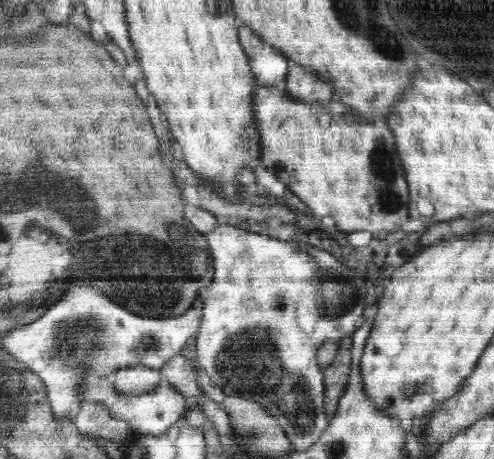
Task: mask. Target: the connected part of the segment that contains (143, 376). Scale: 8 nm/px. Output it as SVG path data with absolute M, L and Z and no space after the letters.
M147 367L123 369L112 378L118 395L130 395L130 397L152 391L160 381L164 380L162 372Z

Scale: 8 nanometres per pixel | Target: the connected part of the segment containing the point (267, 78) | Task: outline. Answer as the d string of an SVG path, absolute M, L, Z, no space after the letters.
M239 24L238 29L240 44L248 57L255 84L283 88L289 73L289 59L271 44L256 36L250 27Z

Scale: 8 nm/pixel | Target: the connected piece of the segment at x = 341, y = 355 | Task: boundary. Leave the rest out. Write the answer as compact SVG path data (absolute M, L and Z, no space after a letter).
M352 335L340 341L339 346L338 354L334 356L333 362L323 370L324 403L328 422L335 415L340 398L344 396L352 366Z

